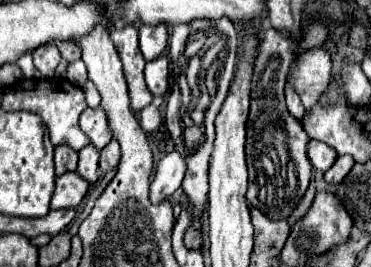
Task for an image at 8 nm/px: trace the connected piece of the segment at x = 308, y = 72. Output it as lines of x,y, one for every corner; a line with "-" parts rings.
316,49
312,53
300,55
298,63
292,67
288,81
292,83
294,91
300,95
302,105
312,109
320,95
326,91
332,79
332,61
326,49

